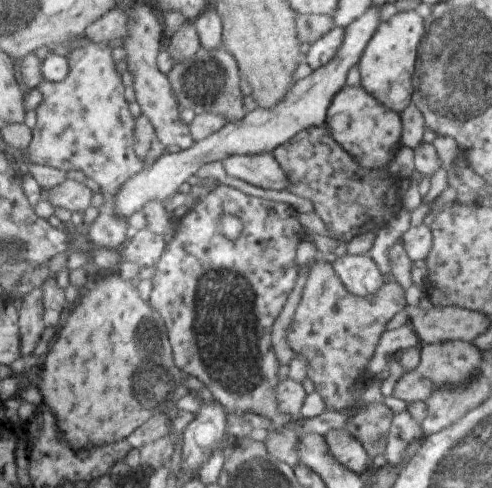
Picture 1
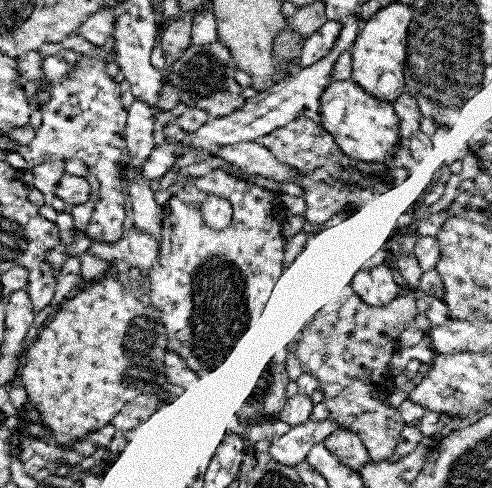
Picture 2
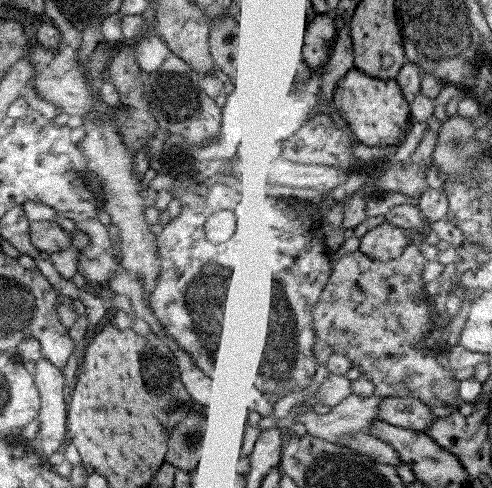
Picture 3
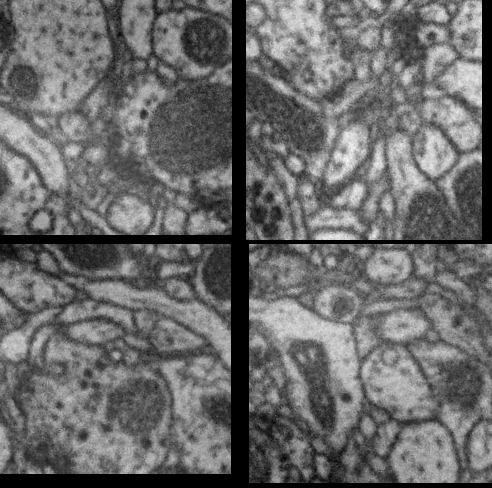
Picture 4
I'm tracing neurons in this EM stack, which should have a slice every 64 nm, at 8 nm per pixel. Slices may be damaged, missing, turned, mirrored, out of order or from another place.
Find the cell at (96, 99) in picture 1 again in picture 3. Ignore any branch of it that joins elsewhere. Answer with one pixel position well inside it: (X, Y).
(31, 163)

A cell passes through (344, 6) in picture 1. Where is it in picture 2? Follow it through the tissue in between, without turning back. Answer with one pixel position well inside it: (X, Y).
(342, 0)

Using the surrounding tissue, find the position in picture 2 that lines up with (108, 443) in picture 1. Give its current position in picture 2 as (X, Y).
(90, 427)

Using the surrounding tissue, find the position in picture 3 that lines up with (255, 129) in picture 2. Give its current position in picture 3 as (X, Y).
(235, 139)

